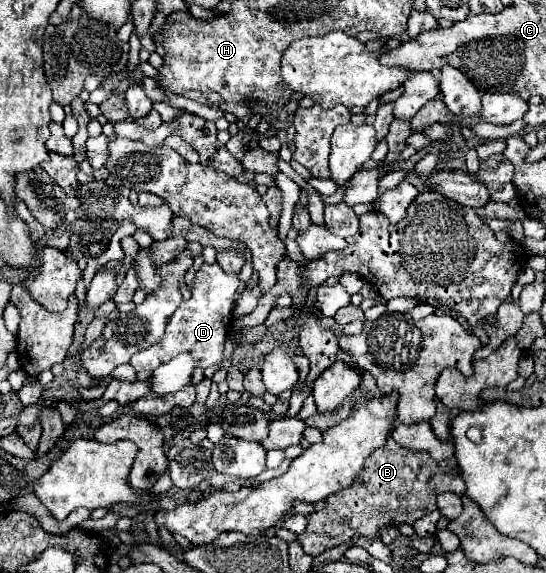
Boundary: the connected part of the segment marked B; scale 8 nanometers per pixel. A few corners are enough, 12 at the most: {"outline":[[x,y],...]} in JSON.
{"outline":[[393,438],[313,512],[309,556],[413,524],[465,494],[455,458]]}

